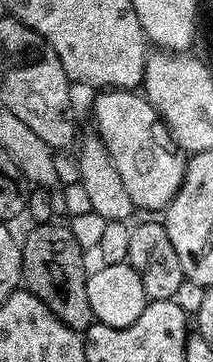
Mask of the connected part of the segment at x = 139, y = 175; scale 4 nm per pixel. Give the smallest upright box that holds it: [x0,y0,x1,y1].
[94,89,188,210]

